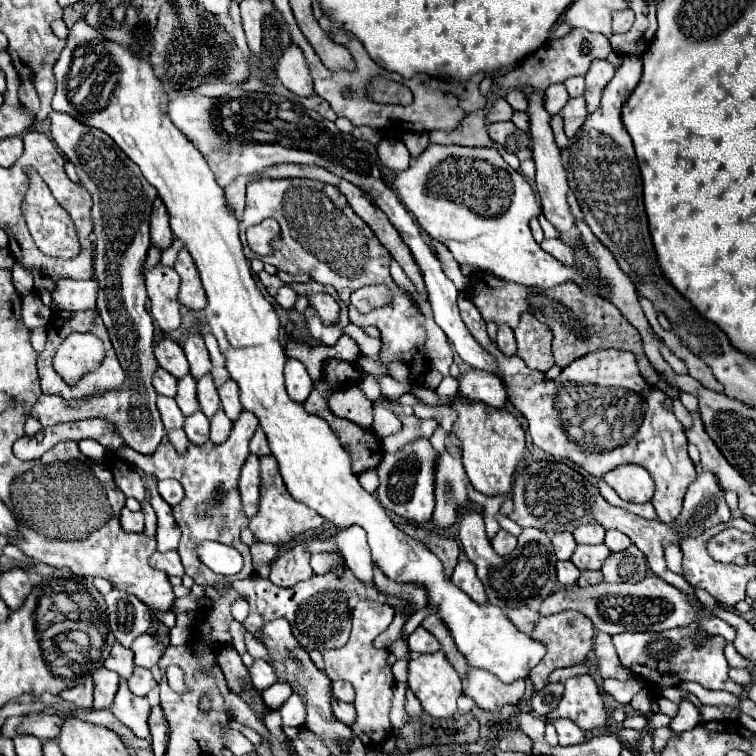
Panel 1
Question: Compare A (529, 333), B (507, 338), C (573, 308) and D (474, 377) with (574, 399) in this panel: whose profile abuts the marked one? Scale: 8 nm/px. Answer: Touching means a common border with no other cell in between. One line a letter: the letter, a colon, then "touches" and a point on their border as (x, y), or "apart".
A: touches (527, 366)
B: touches (501, 352)
C: touches (620, 350)
D: touches (505, 386)

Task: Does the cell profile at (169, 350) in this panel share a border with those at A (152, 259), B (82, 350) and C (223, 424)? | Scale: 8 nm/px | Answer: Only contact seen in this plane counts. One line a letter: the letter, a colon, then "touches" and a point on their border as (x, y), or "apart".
A: apart
B: apart
C: apart

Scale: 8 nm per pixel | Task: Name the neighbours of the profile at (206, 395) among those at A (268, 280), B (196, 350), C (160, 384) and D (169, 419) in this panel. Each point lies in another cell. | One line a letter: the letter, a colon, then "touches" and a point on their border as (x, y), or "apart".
A: apart
B: touches (203, 376)
C: apart
D: apart

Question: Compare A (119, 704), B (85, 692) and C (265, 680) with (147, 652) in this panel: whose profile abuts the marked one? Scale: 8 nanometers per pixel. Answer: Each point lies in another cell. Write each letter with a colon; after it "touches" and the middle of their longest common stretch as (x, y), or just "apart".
A: apart
B: apart
C: apart

